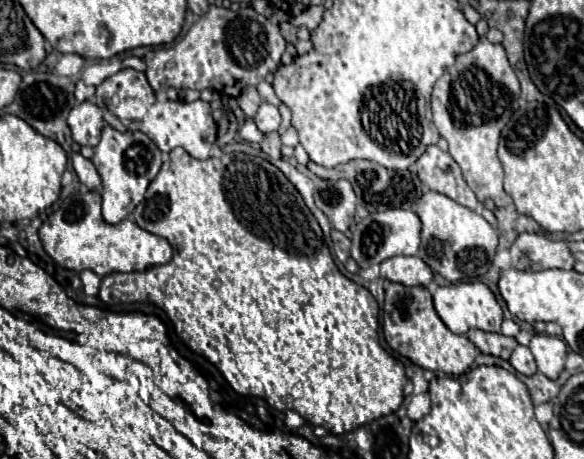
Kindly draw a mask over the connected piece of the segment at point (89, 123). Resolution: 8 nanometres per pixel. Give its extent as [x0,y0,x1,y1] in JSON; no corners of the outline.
[68,102,104,146]

